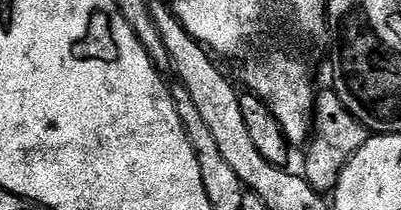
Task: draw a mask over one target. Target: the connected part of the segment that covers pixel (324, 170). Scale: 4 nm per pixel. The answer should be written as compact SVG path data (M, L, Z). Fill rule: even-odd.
M327 89L315 96L314 126L307 144L308 156L304 159L302 174L314 190L321 193L335 192L336 183L340 179L342 169L350 161L356 150L369 139L369 132L342 105L340 98L332 89Z

